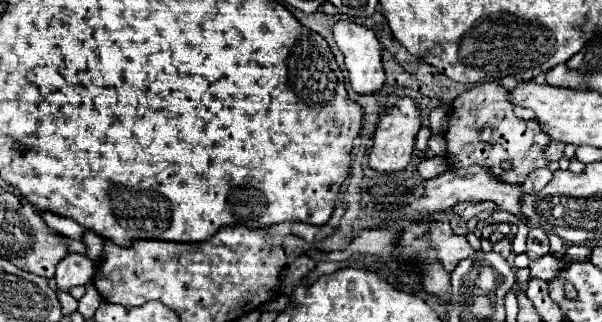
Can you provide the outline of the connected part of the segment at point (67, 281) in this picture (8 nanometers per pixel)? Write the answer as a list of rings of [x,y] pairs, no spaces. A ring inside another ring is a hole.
[[[72,252],[58,264],[56,284],[62,292],[70,292],[74,286],[86,286],[94,278],[94,268],[96,264],[90,258]]]

